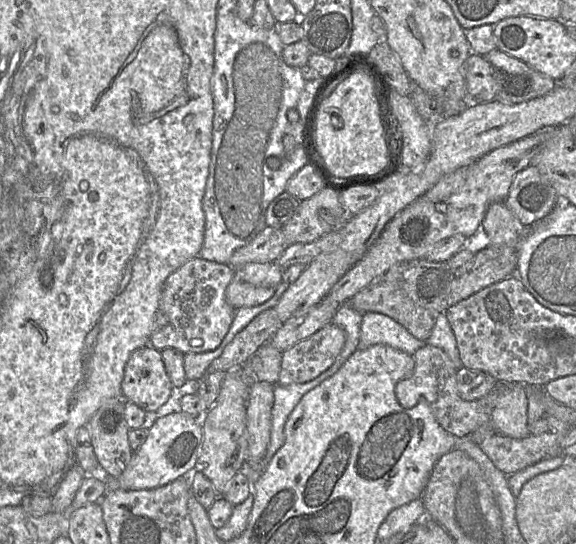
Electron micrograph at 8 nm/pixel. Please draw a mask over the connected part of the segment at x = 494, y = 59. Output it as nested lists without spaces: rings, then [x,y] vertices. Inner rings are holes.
[[[497,48],[484,57],[495,72],[496,101],[519,104],[549,93],[558,84],[554,79],[531,69],[523,61]]]

